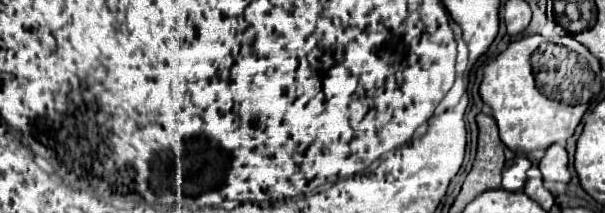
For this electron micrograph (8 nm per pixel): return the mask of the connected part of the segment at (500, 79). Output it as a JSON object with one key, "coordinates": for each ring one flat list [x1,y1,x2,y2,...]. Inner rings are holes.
{"coordinates":[[529,35,513,41,501,55,497,55,495,61,485,67,485,77,479,87,481,99,493,109,499,137,511,151,529,153,533,149,549,149,553,143,567,141,587,111,583,105,559,103,539,93,529,63,531,53,539,47,539,43,541,35]]}

